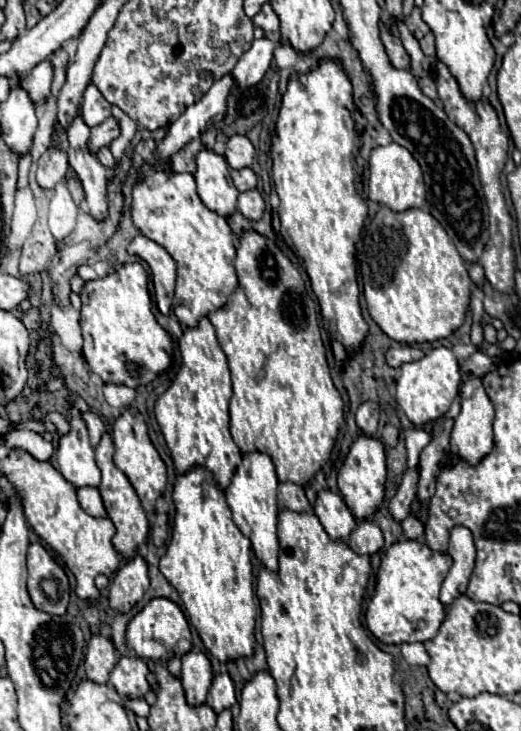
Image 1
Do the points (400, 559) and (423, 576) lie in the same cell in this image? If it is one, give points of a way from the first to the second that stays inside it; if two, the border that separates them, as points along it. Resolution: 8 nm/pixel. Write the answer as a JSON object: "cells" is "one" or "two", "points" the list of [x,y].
{"cells":"one","points":[[411,556],[428,570]]}

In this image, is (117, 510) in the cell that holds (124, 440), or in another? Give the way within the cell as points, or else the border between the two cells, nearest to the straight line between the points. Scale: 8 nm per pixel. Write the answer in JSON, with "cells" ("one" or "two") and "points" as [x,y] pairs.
{"cells":"two","points":[[109,431],[115,445],[114,463],[130,480],[132,487],[134,487],[140,498],[144,511],[149,516]]}

